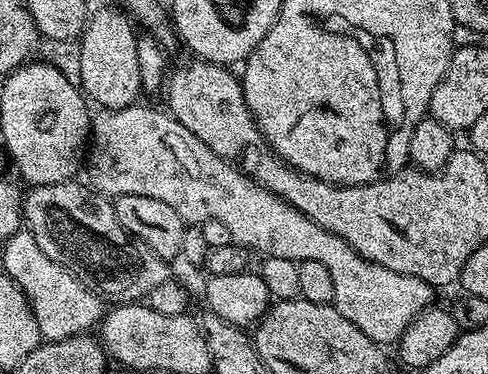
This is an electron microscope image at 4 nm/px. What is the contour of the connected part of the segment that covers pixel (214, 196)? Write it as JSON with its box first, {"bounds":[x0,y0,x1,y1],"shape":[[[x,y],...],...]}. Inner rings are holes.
{"bounds":[87,104,434,344],"shape":[[[134,104],[122,110],[98,109],[96,113],[92,115],[91,133],[87,143],[87,166],[89,162],[89,179],[87,179],[87,182],[98,194],[103,194],[110,200],[118,198],[119,196],[151,196],[151,200],[159,200],[162,204],[167,204],[169,207],[175,208],[175,212],[179,212],[181,221],[186,224],[200,224],[212,218],[220,220],[221,223],[231,231],[233,242],[236,243],[236,245],[246,247],[250,251],[258,250],[258,255],[267,258],[271,256],[283,256],[287,260],[296,263],[302,262],[303,260],[319,260],[319,264],[325,265],[331,272],[331,280],[335,284],[335,296],[333,297],[331,305],[343,316],[347,316],[347,320],[351,320],[351,324],[355,324],[355,328],[359,328],[359,332],[363,332],[372,342],[378,344],[386,344],[385,342],[390,342],[390,344],[396,343],[403,336],[407,324],[411,324],[411,320],[415,320],[415,316],[419,316],[419,312],[423,312],[428,306],[434,305],[434,287],[428,286],[426,282],[419,280],[415,276],[391,272],[391,268],[383,268],[383,264],[375,264],[371,260],[367,260],[354,246],[347,244],[347,240],[343,240],[339,236],[327,232],[322,226],[315,224],[315,220],[303,216],[303,212],[299,212],[291,204],[287,204],[279,196],[275,196],[270,190],[263,188],[255,179],[249,177],[244,170],[234,165],[230,159],[221,158],[215,152],[211,152],[211,148],[207,148],[207,144],[203,144],[203,140],[199,140],[199,136],[195,136],[195,132],[187,132],[187,128],[183,128],[183,124],[179,124],[179,120],[175,120],[172,114],[166,112],[164,109],[161,109],[162,111],[152,110],[149,106],[141,105],[142,104]]]}

